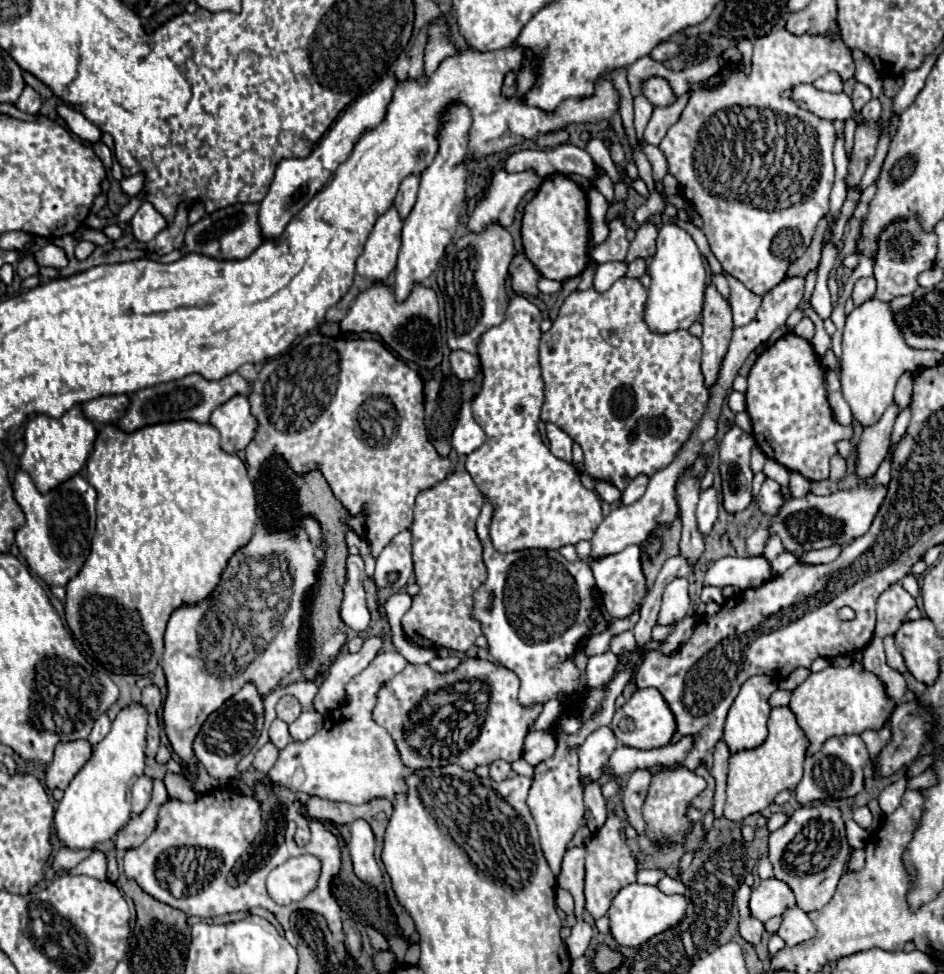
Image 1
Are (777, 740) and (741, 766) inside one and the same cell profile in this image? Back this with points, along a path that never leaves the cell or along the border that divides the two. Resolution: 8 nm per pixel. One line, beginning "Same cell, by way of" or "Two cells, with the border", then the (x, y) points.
Same cell, by way of (762, 761)

